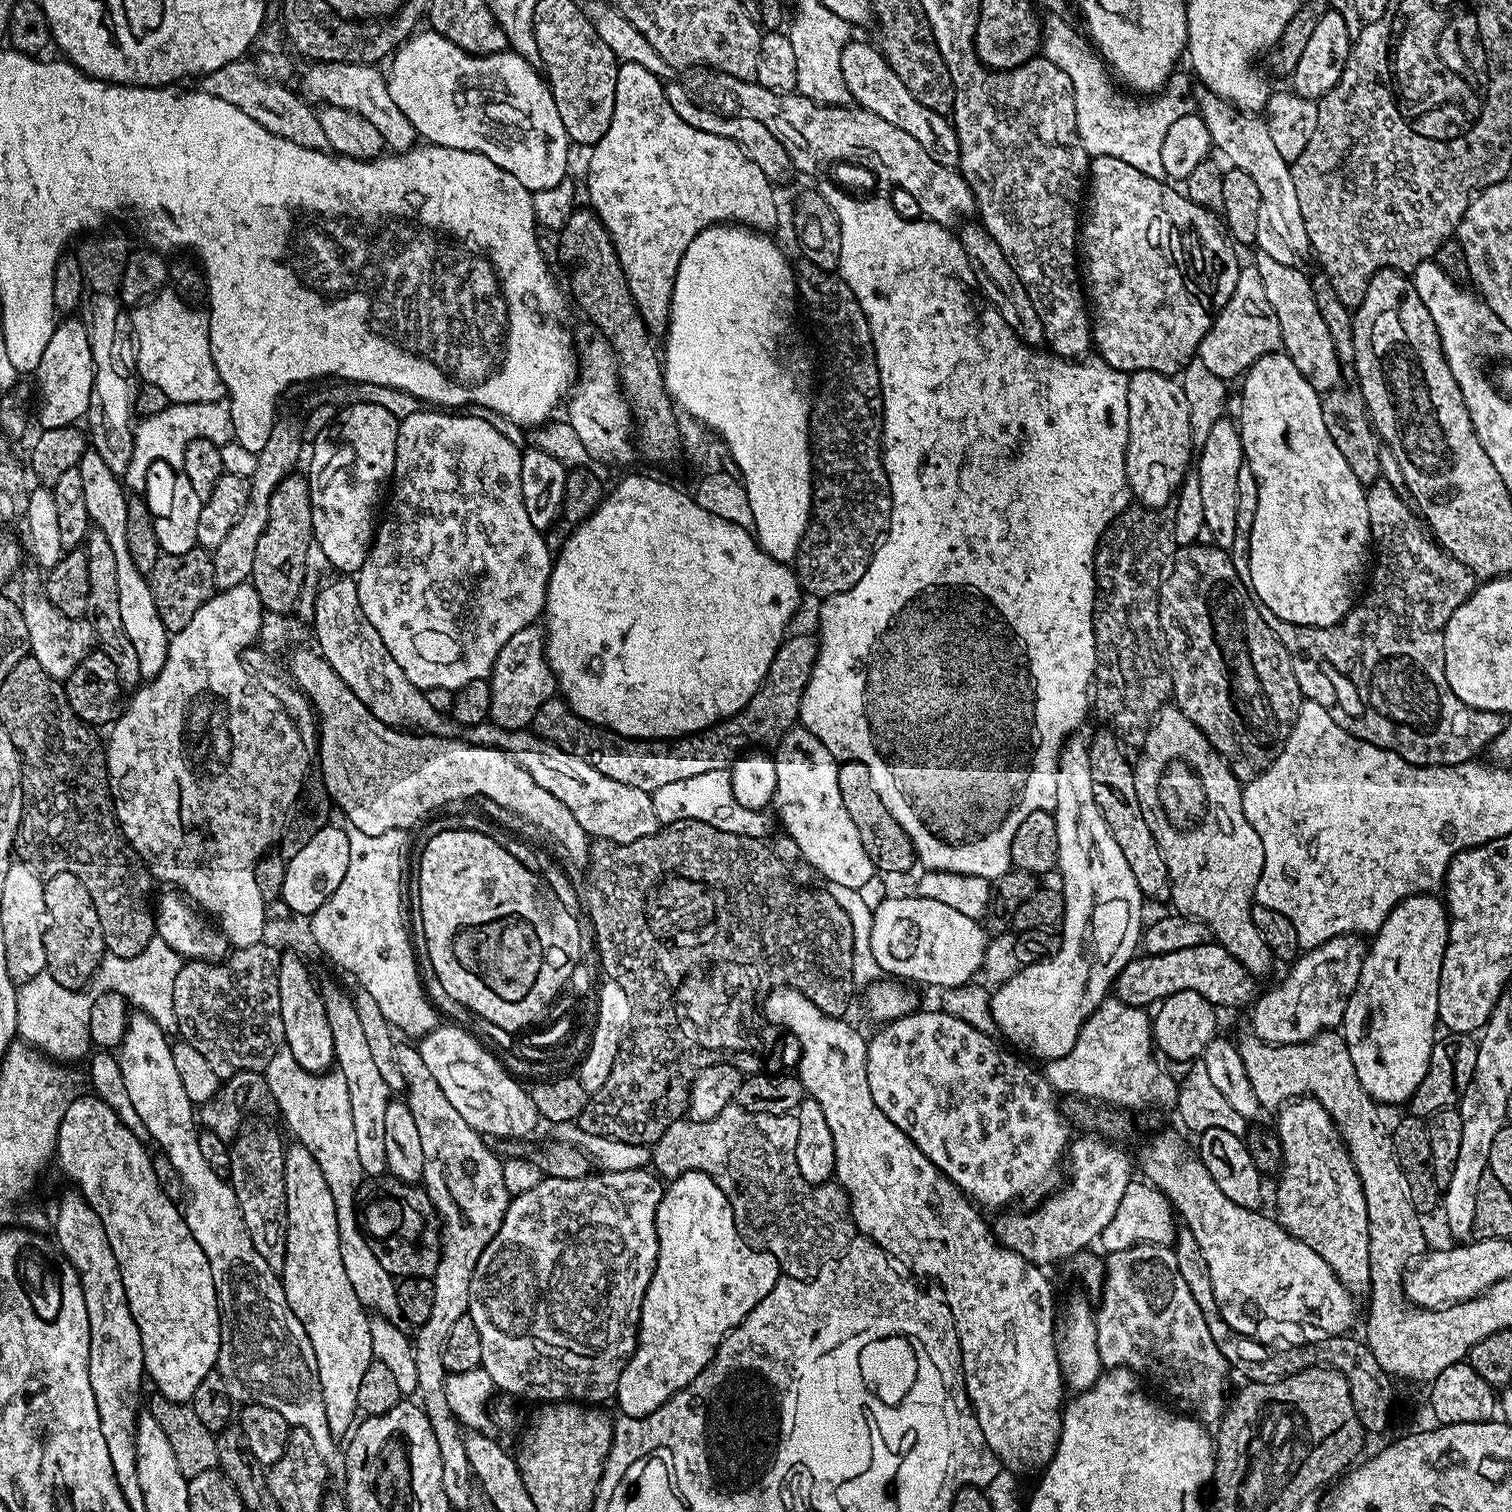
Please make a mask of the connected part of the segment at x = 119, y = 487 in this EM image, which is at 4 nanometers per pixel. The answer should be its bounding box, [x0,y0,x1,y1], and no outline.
[77,450,170,679]

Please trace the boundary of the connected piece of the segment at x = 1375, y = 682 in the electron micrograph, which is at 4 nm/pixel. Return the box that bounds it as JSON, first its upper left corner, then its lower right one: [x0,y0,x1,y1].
[1260,478,1506,768]

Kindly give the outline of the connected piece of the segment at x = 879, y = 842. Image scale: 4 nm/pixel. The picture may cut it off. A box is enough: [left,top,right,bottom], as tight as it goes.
[838,758,914,873]

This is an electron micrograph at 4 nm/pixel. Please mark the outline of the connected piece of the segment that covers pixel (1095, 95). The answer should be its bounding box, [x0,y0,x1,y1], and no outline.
[1042,16,1196,180]

